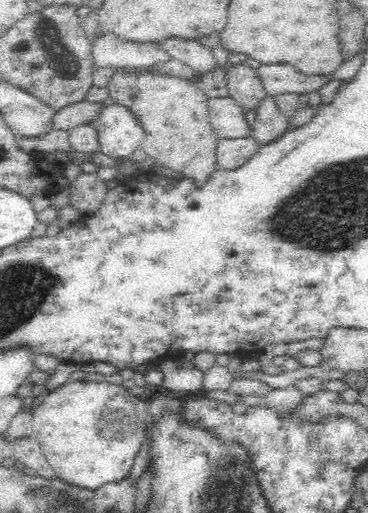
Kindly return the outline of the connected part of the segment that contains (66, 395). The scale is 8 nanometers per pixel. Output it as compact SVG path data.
M68 380L41 399L38 406L33 407L32 412L32 436L40 443L49 463L53 466L60 480L66 481L77 487L85 487L95 490L106 483L120 482L129 476L129 471L141 451L141 445L145 441L146 429L137 429L133 435L133 443L123 443L121 447L109 447L105 439L101 439L97 433L97 421L101 419L103 407L109 397L125 391L123 383L115 385L109 381Z

